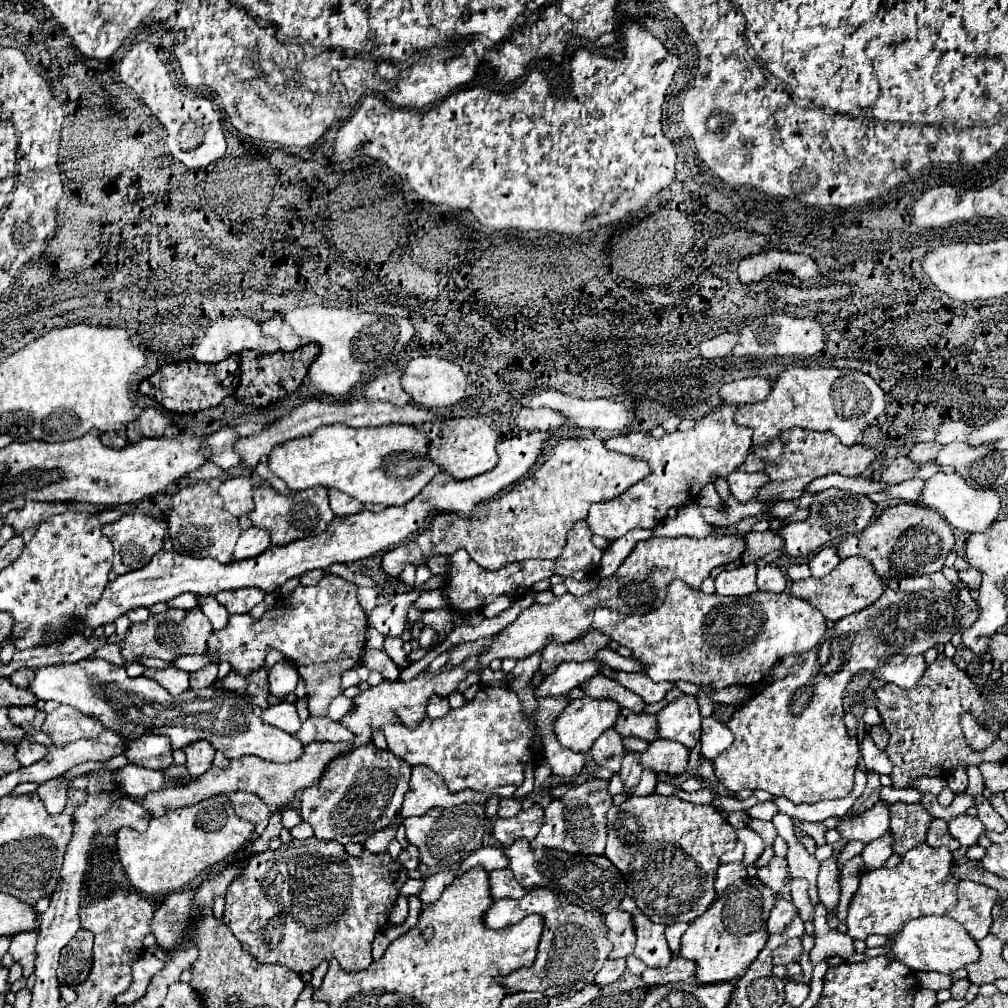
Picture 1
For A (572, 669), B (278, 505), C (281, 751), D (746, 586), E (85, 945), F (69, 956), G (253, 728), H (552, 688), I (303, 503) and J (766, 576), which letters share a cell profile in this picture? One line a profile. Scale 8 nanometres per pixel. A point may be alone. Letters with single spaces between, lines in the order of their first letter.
A H
B I
C G
D
E F
J

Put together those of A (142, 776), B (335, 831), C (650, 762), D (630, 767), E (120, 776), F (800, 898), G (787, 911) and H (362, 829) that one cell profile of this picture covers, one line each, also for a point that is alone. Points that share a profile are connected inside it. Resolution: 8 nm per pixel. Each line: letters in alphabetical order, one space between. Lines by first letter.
A E
B H
C
D
F
G

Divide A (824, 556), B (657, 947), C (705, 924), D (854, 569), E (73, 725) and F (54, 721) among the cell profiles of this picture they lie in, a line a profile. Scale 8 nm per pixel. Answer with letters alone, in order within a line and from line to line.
A
B
C
D
E F

